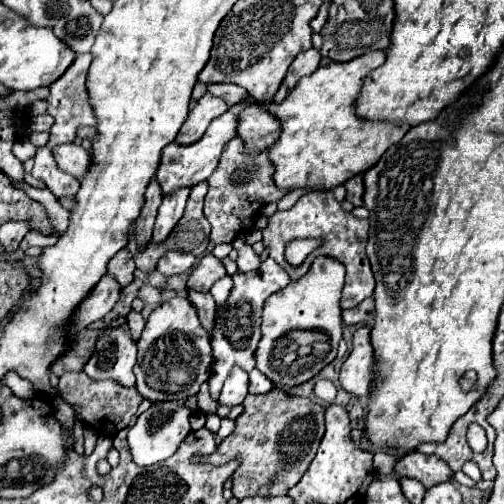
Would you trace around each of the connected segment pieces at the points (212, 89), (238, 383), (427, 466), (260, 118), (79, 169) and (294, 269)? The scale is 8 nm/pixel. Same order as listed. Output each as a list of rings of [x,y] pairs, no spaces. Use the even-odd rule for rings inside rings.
[[[208,84],[208,92],[214,96],[222,96],[228,102],[228,106],[240,102],[246,96],[246,92],[236,84]]]
[[[232,368],[224,382],[218,402],[226,406],[236,406],[242,404],[246,396],[248,396],[248,372],[244,372],[242,368]]]
[[[408,452],[400,456],[394,464],[394,472],[398,478],[406,476],[422,482],[424,488],[430,488],[432,484],[438,484],[438,482],[446,482],[454,474],[448,468],[448,464],[444,464],[444,460],[440,460],[438,456],[434,454],[426,456],[420,452]]]
[[[252,104],[240,116],[238,134],[246,142],[248,150],[264,150],[278,140],[280,122],[266,108]]]
[[[62,144],[62,146],[54,148],[54,158],[56,158],[56,164],[64,172],[72,174],[78,180],[92,166],[92,154],[88,150],[84,150],[82,146],[78,146],[78,144]]]
[[[312,190],[312,192],[304,194],[290,210],[282,210],[282,212],[278,210],[272,218],[268,218],[268,226],[262,230],[262,234],[264,234],[264,244],[270,246],[268,254],[274,260],[278,260],[278,264],[286,264],[292,280],[298,280],[298,276],[302,276],[304,270],[308,270],[308,264],[318,254],[338,258],[346,266],[346,284],[344,284],[342,300],[340,300],[342,308],[358,306],[364,298],[368,298],[374,292],[376,282],[374,282],[374,274],[370,270],[370,262],[366,258],[368,220],[360,220],[360,218],[354,218],[350,212],[344,212],[330,190],[324,190],[324,192]],[[302,238],[318,238],[318,240],[322,240],[322,244],[312,254],[308,254],[308,258],[300,266],[292,266],[284,256],[286,246],[292,240],[302,240]]]

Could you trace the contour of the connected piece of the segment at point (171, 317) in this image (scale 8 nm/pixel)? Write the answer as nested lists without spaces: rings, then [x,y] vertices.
[[[172,298],[152,310],[138,340],[138,362],[134,366],[136,388],[150,400],[186,400],[196,394],[210,376],[210,336],[200,326],[196,308],[188,298]]]

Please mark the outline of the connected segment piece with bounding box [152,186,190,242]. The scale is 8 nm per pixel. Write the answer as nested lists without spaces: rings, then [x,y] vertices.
[[[180,186],[178,190],[174,190],[172,194],[166,194],[162,198],[162,204],[160,204],[158,216],[156,216],[156,224],[154,224],[154,236],[152,236],[154,242],[162,242],[170,234],[170,230],[178,224],[188,196],[190,196],[190,188]]]

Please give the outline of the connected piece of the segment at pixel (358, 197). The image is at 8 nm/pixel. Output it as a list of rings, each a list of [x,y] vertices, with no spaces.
[[[362,174],[352,176],[350,180],[346,180],[346,200],[352,202],[354,206],[362,206],[362,194],[364,194],[364,182],[362,182]]]

